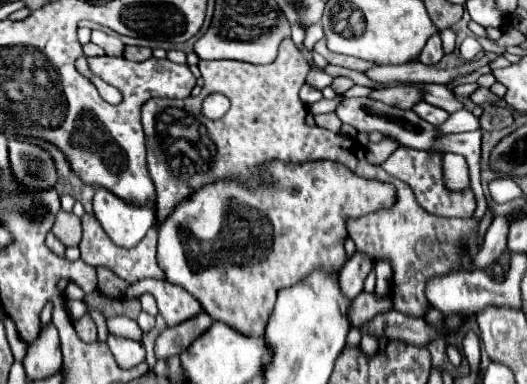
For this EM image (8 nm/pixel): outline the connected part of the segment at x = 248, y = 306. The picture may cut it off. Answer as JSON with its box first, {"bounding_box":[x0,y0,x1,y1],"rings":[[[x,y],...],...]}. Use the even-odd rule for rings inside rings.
{"bounding_box":[158,161,396,337],"rings":[[[274,161],[266,167],[272,175],[272,187],[260,185],[254,191],[232,179],[206,185],[184,199],[158,231],[158,265],[166,273],[166,279],[192,293],[214,321],[222,321],[254,337],[264,335],[280,289],[296,285],[318,267],[330,273],[340,271],[346,263],[344,239],[348,217],[388,209],[396,201],[396,189],[390,183],[358,177],[336,161],[310,161],[300,165]],[[202,257],[214,259],[212,263],[218,265],[200,265]]]}

